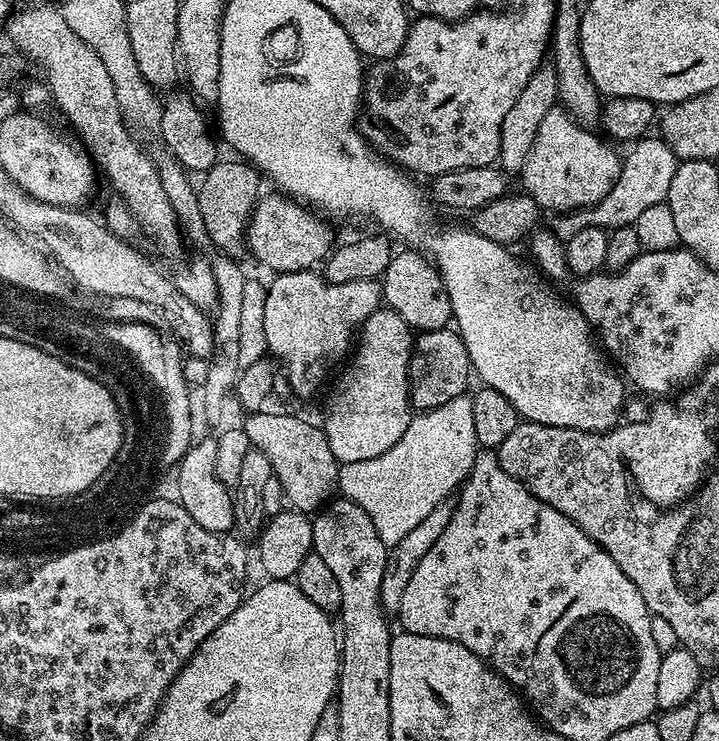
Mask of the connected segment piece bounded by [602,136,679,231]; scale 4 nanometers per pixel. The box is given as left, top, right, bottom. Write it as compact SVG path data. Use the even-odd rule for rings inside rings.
M656 136L650 137L643 137L631 145L632 150L627 156L625 154L621 161L619 178L616 179L610 194L602 202L602 209L604 208L602 224L607 231L635 225L639 215L647 207L667 201L671 179L674 178L679 161L663 139Z

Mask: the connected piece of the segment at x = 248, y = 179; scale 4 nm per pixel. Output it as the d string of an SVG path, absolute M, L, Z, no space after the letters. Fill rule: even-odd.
M231 159L226 162L217 161L215 166L201 177L202 182L201 184L199 182L196 189L200 213L213 247L221 251L223 255L236 258L240 256L238 254L244 254L246 250L244 241L248 219L260 197L262 174L247 161Z

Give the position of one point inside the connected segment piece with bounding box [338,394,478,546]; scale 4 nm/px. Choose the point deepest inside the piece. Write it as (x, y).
(435, 456)

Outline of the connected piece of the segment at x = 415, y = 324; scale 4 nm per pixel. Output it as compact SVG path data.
M415 250L403 251L397 251L393 255L389 265L386 266L382 273L383 303L398 314L402 314L404 321L417 333L449 327L453 323L452 303L450 302L450 294L446 294L446 286L442 282L440 272L437 271L435 264L424 253Z

